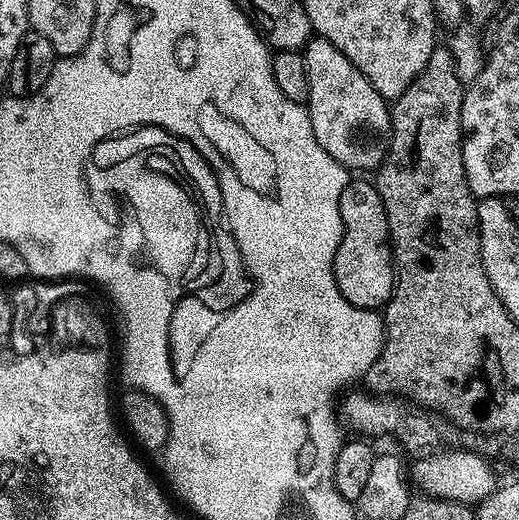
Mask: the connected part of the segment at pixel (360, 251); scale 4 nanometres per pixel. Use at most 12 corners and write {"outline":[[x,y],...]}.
{"outline":[[376,185],[341,189],[339,292],[380,311],[393,294],[389,225]]}

